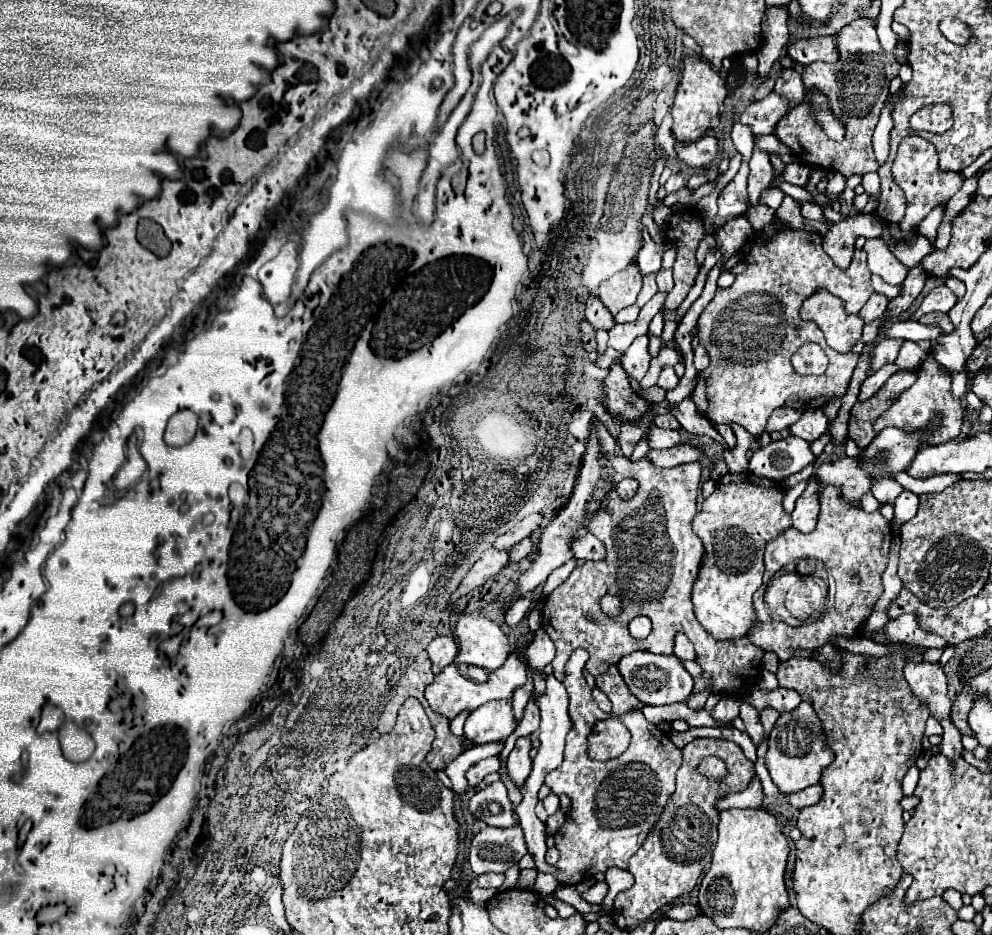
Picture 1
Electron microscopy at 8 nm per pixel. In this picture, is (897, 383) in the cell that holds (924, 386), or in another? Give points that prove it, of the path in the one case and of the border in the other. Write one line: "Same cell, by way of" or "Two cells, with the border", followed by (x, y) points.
Two cells, with the border (876, 434), (874, 424), (877, 422), (877, 419), (888, 410), (898, 399), (898, 396), (901, 396), (914, 385), (914, 382), (917, 380), (916, 370)

